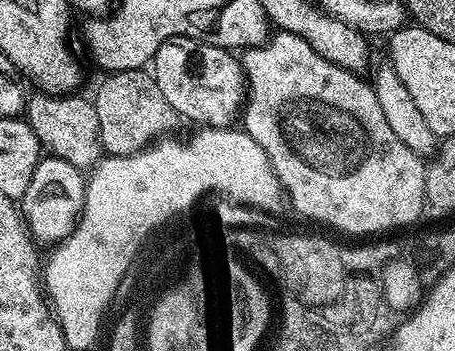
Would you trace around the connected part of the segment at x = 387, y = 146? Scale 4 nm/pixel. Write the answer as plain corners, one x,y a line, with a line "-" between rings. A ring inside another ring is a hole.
288,31
272,34
266,43
260,47
248,47
242,52
243,77
245,80
245,106
241,111
241,127
246,131
269,157
271,167
276,177
283,185
286,198
307,219
316,219
319,223
328,223
339,231
348,231
351,235
371,235
374,231
391,231
394,227
407,227
419,219
419,214
425,211
425,196
427,193
427,167
421,161
420,153
414,152
393,132
392,126
386,121
386,115
381,111
381,104
375,96
374,86
367,83
356,72
347,71
333,61
329,61
321,53
313,49
309,41

